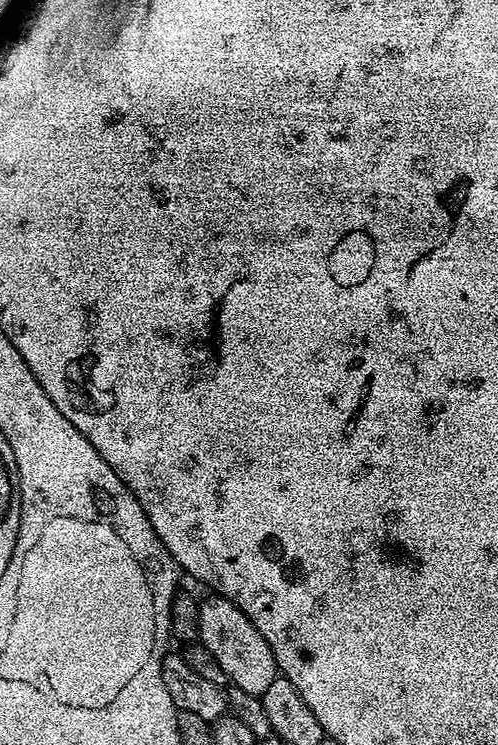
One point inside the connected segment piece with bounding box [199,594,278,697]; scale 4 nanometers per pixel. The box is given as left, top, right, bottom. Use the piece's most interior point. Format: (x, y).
(246, 659)

